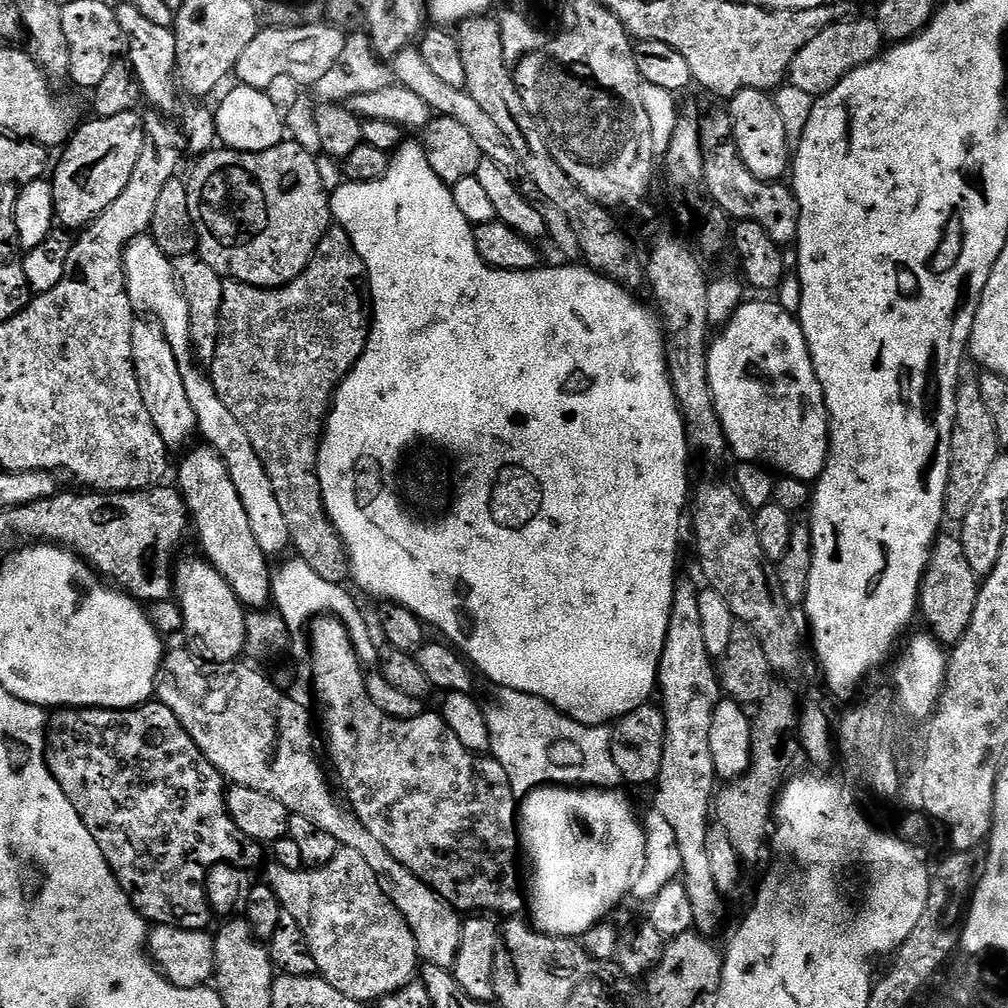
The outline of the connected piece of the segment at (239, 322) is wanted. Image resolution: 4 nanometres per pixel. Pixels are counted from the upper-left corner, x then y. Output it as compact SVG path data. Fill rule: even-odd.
M333 226L324 235L322 242L318 242L318 250L312 255L312 260L306 266L306 270L302 274L298 274L298 278L294 282L281 288L255 288L249 284L225 283L222 314L220 315L220 337L216 353L210 362L212 385L218 390L218 398L222 398L222 402L226 402L226 410L230 410L230 414L234 414L234 418L238 418L238 426L242 426L242 430L246 430L246 438L250 438L250 446L254 446L258 458L262 458L262 466L266 466L266 474L270 474L270 486L274 486L274 498L278 498L278 506L286 518L286 526L290 530L292 544L300 551L297 552L299 559L305 560L320 577L326 578L326 582L335 584L344 584L349 579L350 561L342 538L332 521L328 519L328 512L324 509L320 479L316 473L320 438L324 435L324 421L328 419L328 411L332 408L336 389L348 377L349 370L362 358L368 345L368 333L371 331L372 290L368 287L368 271L358 250L354 250L352 239L348 237L346 230Z

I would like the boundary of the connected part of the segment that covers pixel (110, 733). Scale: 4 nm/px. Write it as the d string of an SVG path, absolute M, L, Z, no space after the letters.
M149 702L138 708L62 708L53 711L46 720L46 755L48 769L54 774L58 786L62 786L74 810L78 810L82 822L86 822L86 830L94 834L94 842L98 842L114 878L118 878L122 890L149 925L173 924L176 928L207 929L208 923L214 920L204 889L209 870L214 865L223 863L244 866L248 860L248 847L253 847L254 842L249 836L242 834L242 830L238 830L238 826L234 826L230 818L224 775L208 761L206 754L198 750L194 738L186 734L182 722L174 718L174 710L159 702Z

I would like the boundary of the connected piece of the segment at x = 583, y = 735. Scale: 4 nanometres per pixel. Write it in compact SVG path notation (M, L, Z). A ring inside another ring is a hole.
M509 688L499 689L495 694L497 696L493 698L492 705L489 703L486 708L492 743L490 752L502 766L502 770L506 770L510 786L518 798L545 786L587 786L612 790L621 783L618 766L614 766L611 727L578 722L534 694L522 694Z

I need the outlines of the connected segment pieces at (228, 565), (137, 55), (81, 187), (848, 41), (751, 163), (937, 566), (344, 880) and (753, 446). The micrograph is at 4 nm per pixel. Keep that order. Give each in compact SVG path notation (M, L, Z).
M201 446L181 462L176 484L187 504L193 527L198 530L205 559L226 578L244 607L265 609L271 601L272 566L251 531L250 518L243 509L224 460L212 448Z
M128 2L128 4L117 3L115 10L118 26L122 30L126 41L126 56L128 52L129 60L127 63L130 65L133 77L140 84L143 99L147 103L149 100L156 107L153 109L165 117L177 118L176 116L180 116L178 122L182 127L182 135L189 153L203 154L213 151L218 140L213 109L211 107L209 109L203 108L200 105L203 103L200 102L184 104L185 97L182 95L182 89L176 74L175 31L172 28L163 28L157 26L154 22L148 21L142 14L142 10L138 10L138 6L134 2Z
M139 111L91 119L85 124L83 121L73 131L72 139L59 153L60 165L57 166L56 173L54 168L50 176L54 186L57 221L69 230L83 230L93 224L102 210L106 210L106 206L110 206L110 202L114 202L114 198L118 198L118 194L126 190L126 182L130 182L130 174L134 174L134 165L137 164L138 154L142 154L144 145L144 116Z
M845 18L837 24L826 26L826 30L818 34L818 38L806 42L806 46L798 52L794 62L788 67L791 87L806 90L806 94L819 98L834 90L834 86L838 86L838 82L846 74L866 66L872 60L880 59L885 51L886 41L875 19L852 19Z
M742 90L731 97L730 104L732 137L742 162L746 162L746 170L750 170L750 174L759 180L783 181L790 172L790 145L786 138L786 125L782 123L782 114L778 114L775 99L767 92Z
M959 535L937 536L932 554L928 558L928 569L920 584L919 615L928 623L927 631L940 641L941 645L954 646L968 633L974 606L978 606L978 594L982 580L974 574L974 566L966 559L966 550Z
M337 847L334 858L321 868L310 868L291 872L279 866L272 866L266 877L269 888L274 890L281 909L294 918L314 954L314 962L320 979L330 982L334 990L365 1002L379 1002L386 994L394 994L407 984L413 983L418 972L418 957L414 946L414 936L398 910L382 894L374 870L366 863L362 854L349 848Z
M749 299L741 304L731 322L719 329L717 336L720 337L711 341L708 377L714 406L718 410L731 455L736 455L737 461L749 464L763 462L777 473L815 482L820 479L828 463L828 411L824 391L812 365L799 319L793 313L791 316L782 305L771 304L768 301L771 299L756 299L760 300Z

